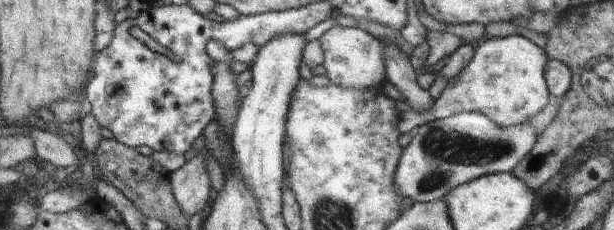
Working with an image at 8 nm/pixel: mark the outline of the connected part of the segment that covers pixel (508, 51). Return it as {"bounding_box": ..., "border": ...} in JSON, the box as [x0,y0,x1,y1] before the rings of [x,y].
{"bounding_box":[396,35,550,134],"border":[[[521,35],[486,37],[474,45],[471,62],[457,76],[449,79],[429,111],[415,112],[410,108],[401,112],[396,125],[400,134],[429,121],[450,118],[463,112],[483,114],[502,128],[527,124],[539,115],[550,98],[544,78],[544,65],[549,57],[544,50]]]}

